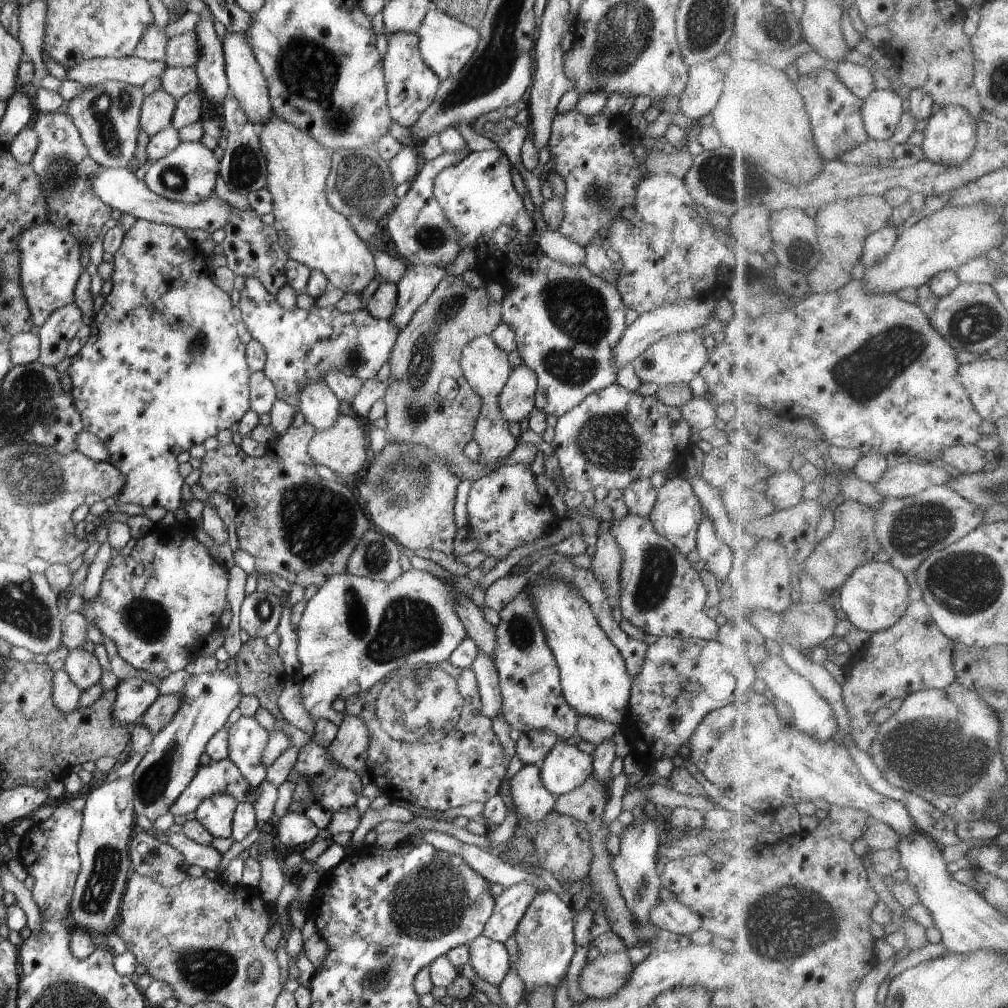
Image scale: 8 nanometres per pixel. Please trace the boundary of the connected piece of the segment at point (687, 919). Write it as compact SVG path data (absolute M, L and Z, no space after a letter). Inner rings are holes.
M677 900L662 901L651 910L649 919L656 926L681 935L689 935L701 928L701 916Z

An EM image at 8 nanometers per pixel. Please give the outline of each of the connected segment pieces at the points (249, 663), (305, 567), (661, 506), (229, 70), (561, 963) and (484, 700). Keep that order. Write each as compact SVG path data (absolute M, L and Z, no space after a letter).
M262 637L251 638L241 646L232 661L236 665L236 674L239 678L242 694L256 696L260 706L268 709L277 721L284 720L277 700L288 678L283 667L283 660L278 655L277 650L270 648Z
M304 423L299 428L294 426L289 426L284 434L278 436L278 438L272 439L270 442L266 443L267 451L262 457L250 457L246 455L240 446L230 442L229 444L224 444L216 447L216 450L207 450L204 456L201 458L201 475L199 483L203 486L206 491L221 492L226 494L230 500L234 503L236 510L236 536L239 540L240 549L244 553L248 553L255 558L255 570L257 570L258 576L267 577L269 575L278 575L284 580L287 580L290 584L300 585L305 589L314 584L314 586L322 586L328 578L333 574L346 573L346 565L352 551L356 548L359 543L360 537L370 528L371 522L366 519L366 514L364 510L359 505L358 499L354 497L346 485L338 483L337 481L323 479L316 473L316 463L313 458L308 454L307 446L311 441L311 438L317 433L316 428L311 424Z
M678 475L667 479L666 483L657 492L656 504L652 507L649 519L656 532L667 538L677 549L687 555L696 548L696 537L699 524L703 519L698 497L694 494L692 485L683 476Z
M226 33L221 43L230 92L239 100L244 112L253 123L264 124L270 118L273 106L267 91L266 77L254 56L245 33Z
M557 889L540 891L528 905L526 914L520 920L516 931L516 942L519 950L517 966L518 976L525 984L524 1000L530 991L544 985L550 985L555 990L566 978L568 967L576 952L574 938L574 915L569 902Z
M480 651L476 660L469 666L477 678L477 691L481 698L481 712L490 720L501 714L501 692L499 676L495 663L486 654Z

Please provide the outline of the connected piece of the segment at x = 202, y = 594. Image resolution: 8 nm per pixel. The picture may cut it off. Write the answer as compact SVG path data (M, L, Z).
M156 526L136 541L122 563L106 569L98 596L94 600L84 599L79 612L112 639L122 660L166 679L172 672L185 669L199 655L208 635L220 627L220 616L231 608L227 599L228 571L222 562L209 556L191 530L174 527L165 532Z

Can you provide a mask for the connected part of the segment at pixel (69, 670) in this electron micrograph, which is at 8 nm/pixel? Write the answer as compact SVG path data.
M84 649L71 650L62 668L81 691L92 688L102 678L103 668L98 659Z

